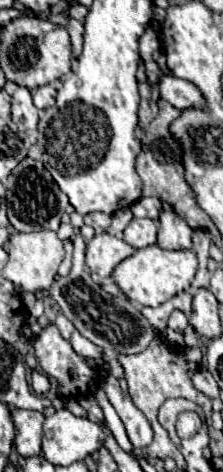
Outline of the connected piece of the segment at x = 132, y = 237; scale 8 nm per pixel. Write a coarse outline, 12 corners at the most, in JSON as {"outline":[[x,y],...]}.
{"outline":[[132,218],[124,240],[134,248],[156,244],[156,224]]}

